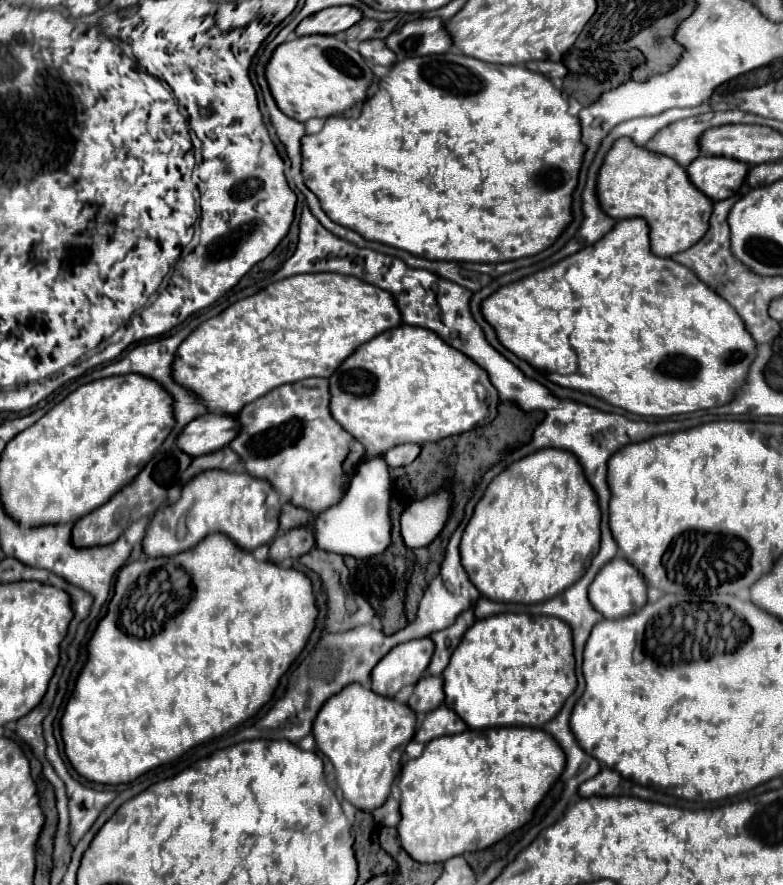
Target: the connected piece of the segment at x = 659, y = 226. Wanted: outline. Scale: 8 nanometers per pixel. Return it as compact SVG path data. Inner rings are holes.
M619 138L609 150L609 154L605 156L605 162L597 178L597 196L605 214L609 214L615 220L635 218L635 216L645 218L651 228L649 232L651 250L653 254L665 256L665 258L671 258L673 254L679 254L695 246L703 238L703 234L709 230L709 218L713 212L713 200L695 188L695 184L689 180L689 174L683 166L679 166L675 160L669 160L663 154L649 152L643 146L637 146L631 138Z

